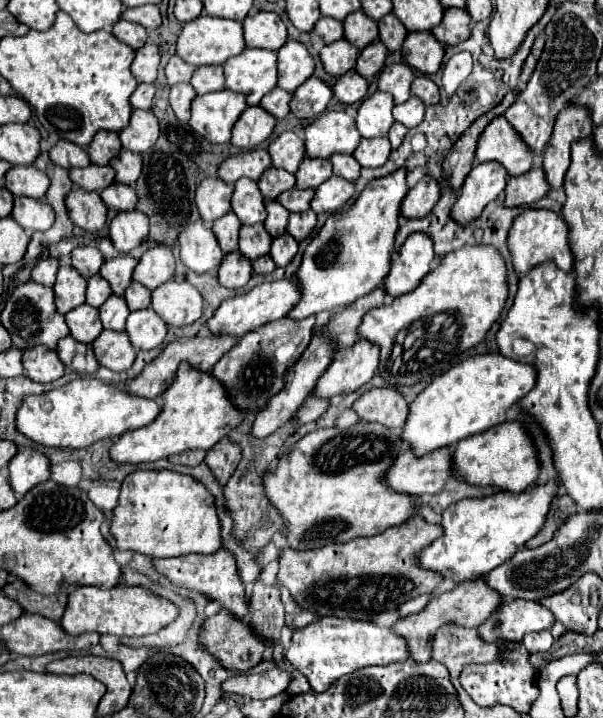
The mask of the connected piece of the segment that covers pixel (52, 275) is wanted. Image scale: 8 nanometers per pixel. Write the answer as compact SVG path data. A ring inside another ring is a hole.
M41 258L37 262L37 266L33 268L31 280L43 286L53 286L55 278L57 278L57 268L59 268L59 260L57 258Z

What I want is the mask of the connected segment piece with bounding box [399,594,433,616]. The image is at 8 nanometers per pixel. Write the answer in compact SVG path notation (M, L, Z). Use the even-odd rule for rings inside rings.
M425 594L425 596L417 596L417 598L409 600L409 602L405 602L405 604L399 608L399 616L409 616L409 614L415 614L415 612L423 610L431 598L433 598L433 594Z

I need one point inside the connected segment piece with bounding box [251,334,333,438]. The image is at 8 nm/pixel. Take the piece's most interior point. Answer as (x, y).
(299, 381)

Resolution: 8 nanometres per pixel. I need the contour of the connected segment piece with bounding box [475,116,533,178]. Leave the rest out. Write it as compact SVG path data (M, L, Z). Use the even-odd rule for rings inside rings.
M501 116L501 118L495 118L485 130L483 134L479 136L477 140L477 150L475 150L475 158L479 164L483 162L499 162L505 170L507 170L507 176L513 178L513 176L521 176L525 172L531 170L533 166L533 156L529 156L529 148L523 144L523 140L519 138L519 134L511 128L511 124Z

